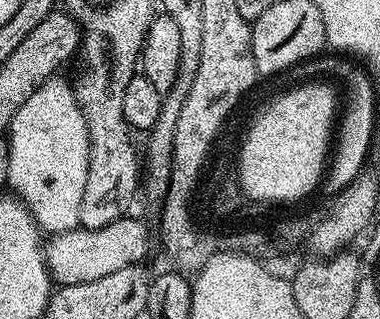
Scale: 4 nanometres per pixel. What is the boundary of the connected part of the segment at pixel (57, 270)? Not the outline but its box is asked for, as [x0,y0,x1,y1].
[45,214,149,286]

